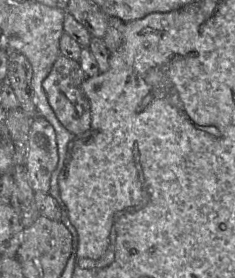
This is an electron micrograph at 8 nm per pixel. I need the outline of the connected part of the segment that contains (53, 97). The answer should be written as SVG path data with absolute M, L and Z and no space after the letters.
M60 55L43 81L49 105L60 123L74 135L84 134L91 127L91 106L82 90L86 78L77 61Z

